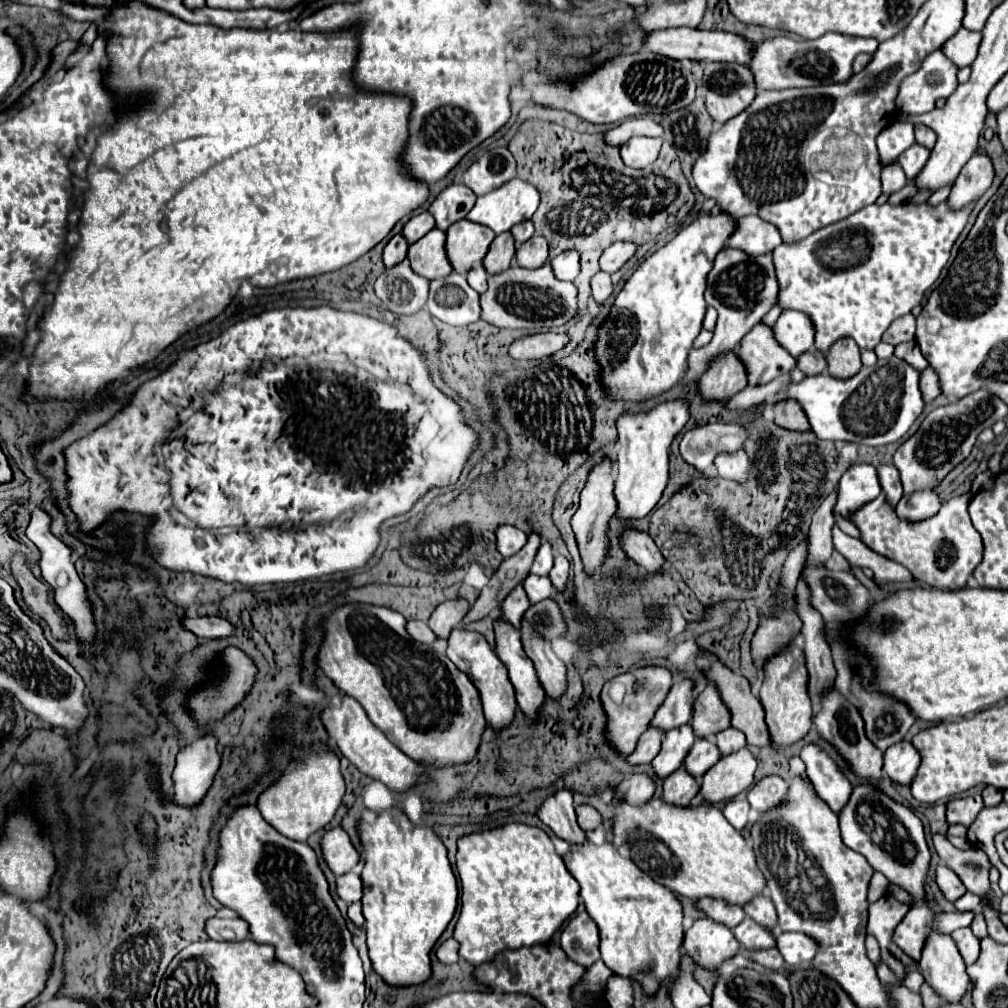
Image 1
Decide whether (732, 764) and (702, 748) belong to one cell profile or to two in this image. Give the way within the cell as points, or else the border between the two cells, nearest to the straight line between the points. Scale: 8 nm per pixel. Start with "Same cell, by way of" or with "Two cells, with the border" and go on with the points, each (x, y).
Two cells, with the border (699, 783), (703, 775), (722, 756)

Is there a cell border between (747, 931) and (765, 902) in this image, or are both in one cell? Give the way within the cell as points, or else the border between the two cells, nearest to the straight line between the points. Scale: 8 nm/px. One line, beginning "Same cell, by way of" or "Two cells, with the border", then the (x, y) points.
Two cells, with the border (746, 916), (749, 916), (753, 921), (756, 921), (756, 924), (762, 925), (765, 929), (768, 929), (768, 932), (771, 932), (775, 935)

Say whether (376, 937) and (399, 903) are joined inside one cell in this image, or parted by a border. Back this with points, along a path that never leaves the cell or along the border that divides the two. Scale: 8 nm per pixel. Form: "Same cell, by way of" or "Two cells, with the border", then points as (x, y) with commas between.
Same cell, by way of (390, 922)

